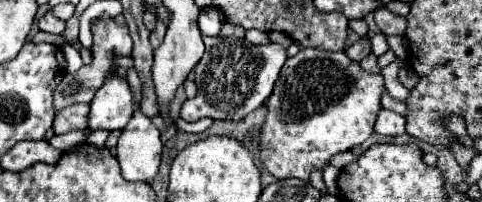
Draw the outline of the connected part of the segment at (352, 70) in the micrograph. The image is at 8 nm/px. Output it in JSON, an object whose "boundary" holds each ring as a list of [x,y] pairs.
{"boundary":[[[301,49],[297,55],[285,61],[273,95],[265,101],[267,117],[259,135],[259,159],[263,167],[277,179],[295,177],[301,181],[309,181],[313,169],[323,169],[333,155],[351,151],[373,133],[375,117],[381,109],[381,93],[383,77],[363,71],[359,63],[349,59],[345,53]]]}

